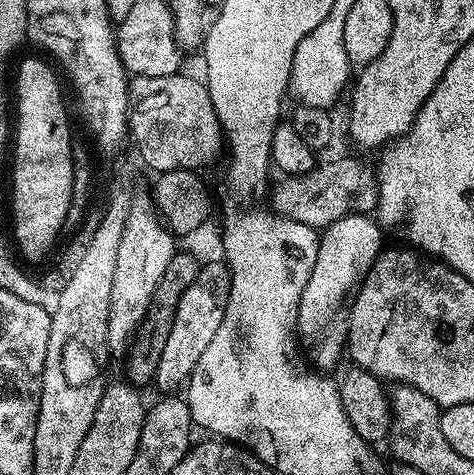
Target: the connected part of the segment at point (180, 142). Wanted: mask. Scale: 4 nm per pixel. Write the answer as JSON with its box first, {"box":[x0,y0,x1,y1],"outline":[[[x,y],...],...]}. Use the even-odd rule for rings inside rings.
{"box":[129,74,223,174],"outline":[[[178,74],[175,76],[133,76],[129,82],[129,136],[131,144],[137,147],[137,152],[141,155],[141,160],[149,168],[154,168],[154,173],[160,174],[170,172],[176,168],[188,168],[190,170],[200,169],[200,164],[209,164],[217,155],[220,154],[221,148],[223,152],[223,133],[221,123],[213,109],[213,103],[209,97],[209,89],[200,79],[197,80],[193,76],[185,76],[186,74]]]}

